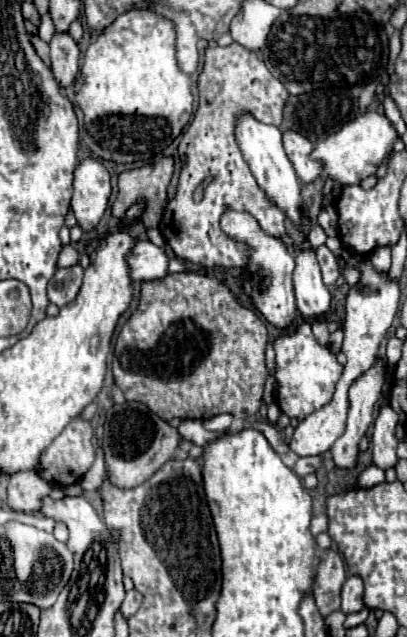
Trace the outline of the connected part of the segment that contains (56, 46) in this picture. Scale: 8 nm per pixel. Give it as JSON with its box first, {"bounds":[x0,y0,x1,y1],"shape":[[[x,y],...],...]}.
{"bounds":[50,33,78,87],"shape":[[[54,33],[50,41],[52,73],[60,87],[68,87],[78,73],[78,45],[68,33]]]}

